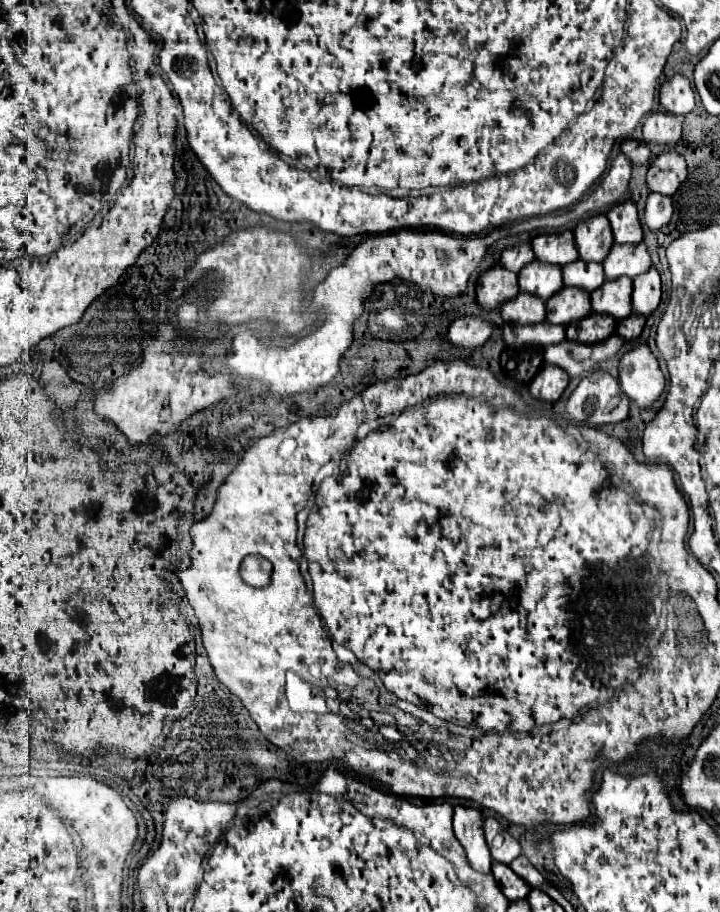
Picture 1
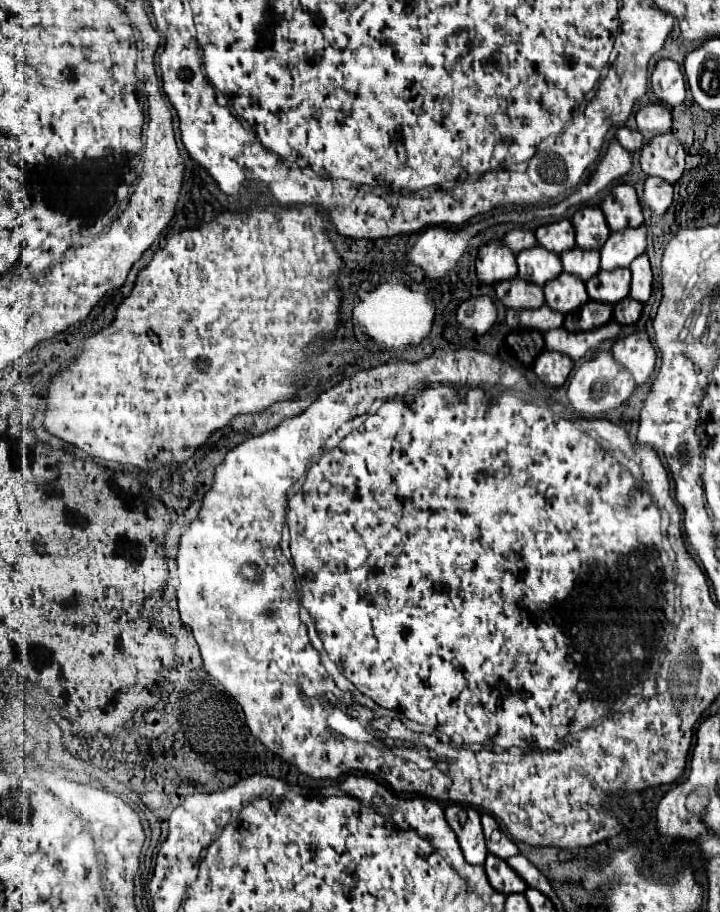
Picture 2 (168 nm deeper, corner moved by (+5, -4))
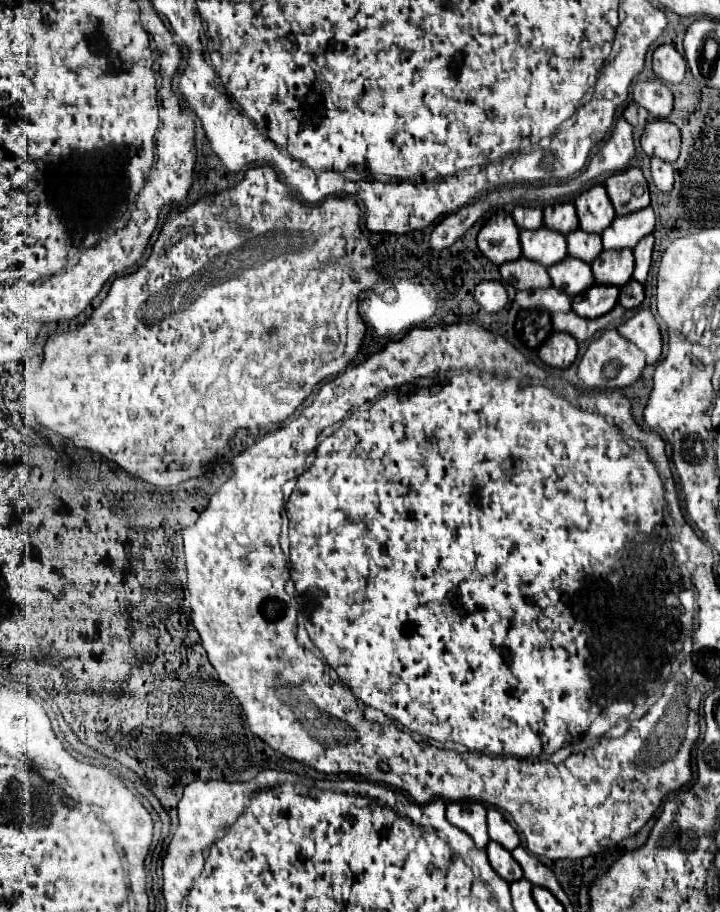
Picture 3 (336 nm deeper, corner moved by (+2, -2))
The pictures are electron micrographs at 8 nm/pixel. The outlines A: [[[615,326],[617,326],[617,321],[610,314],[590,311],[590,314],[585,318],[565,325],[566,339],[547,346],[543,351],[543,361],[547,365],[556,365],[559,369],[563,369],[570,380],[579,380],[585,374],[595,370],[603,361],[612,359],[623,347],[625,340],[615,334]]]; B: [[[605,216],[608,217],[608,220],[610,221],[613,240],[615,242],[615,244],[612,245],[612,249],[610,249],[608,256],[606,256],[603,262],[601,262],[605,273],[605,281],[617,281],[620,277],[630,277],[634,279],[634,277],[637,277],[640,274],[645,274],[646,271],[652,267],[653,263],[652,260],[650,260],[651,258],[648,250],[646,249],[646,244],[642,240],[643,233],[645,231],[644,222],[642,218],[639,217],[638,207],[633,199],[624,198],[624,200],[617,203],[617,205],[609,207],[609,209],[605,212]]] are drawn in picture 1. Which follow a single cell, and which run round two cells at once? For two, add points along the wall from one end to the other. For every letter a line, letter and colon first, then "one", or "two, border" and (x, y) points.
A: two, border (614, 333), (605, 340), (598, 341), (595, 344), (583, 344), (576, 340), (566, 340)
B: two, border (642, 241), (636, 244), (615, 244)

